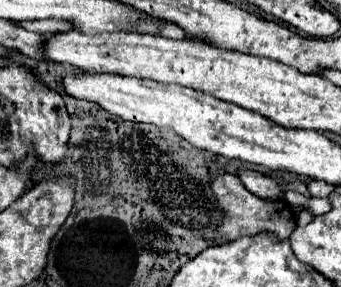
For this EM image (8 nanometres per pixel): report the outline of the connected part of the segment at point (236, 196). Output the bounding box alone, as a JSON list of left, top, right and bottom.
[210,174,296,240]

